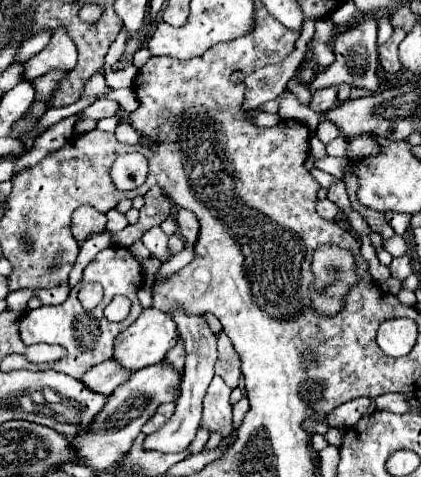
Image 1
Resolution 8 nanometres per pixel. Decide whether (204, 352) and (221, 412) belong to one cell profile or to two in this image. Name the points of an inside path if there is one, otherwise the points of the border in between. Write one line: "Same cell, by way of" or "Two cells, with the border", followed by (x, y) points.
Two cells, with the border (200, 427), (203, 415), (203, 402), (208, 387), (210, 386), (210, 383), (212, 382), (212, 379), (215, 377), (215, 375)

